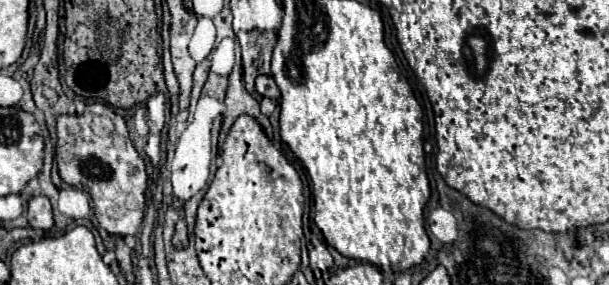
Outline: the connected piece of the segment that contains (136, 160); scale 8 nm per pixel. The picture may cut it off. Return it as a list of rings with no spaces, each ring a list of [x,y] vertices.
[[[92,102],[86,106],[86,110],[82,114],[72,114],[72,116],[58,116],[56,120],[56,128],[58,128],[58,144],[56,144],[56,164],[58,164],[58,174],[60,178],[82,190],[88,192],[94,200],[94,216],[100,222],[100,226],[108,232],[108,234],[136,234],[142,218],[144,218],[144,190],[146,190],[146,164],[142,160],[142,156],[136,152],[130,136],[128,136],[128,128],[126,128],[126,120],[116,114],[110,106],[102,104],[102,102]]]

